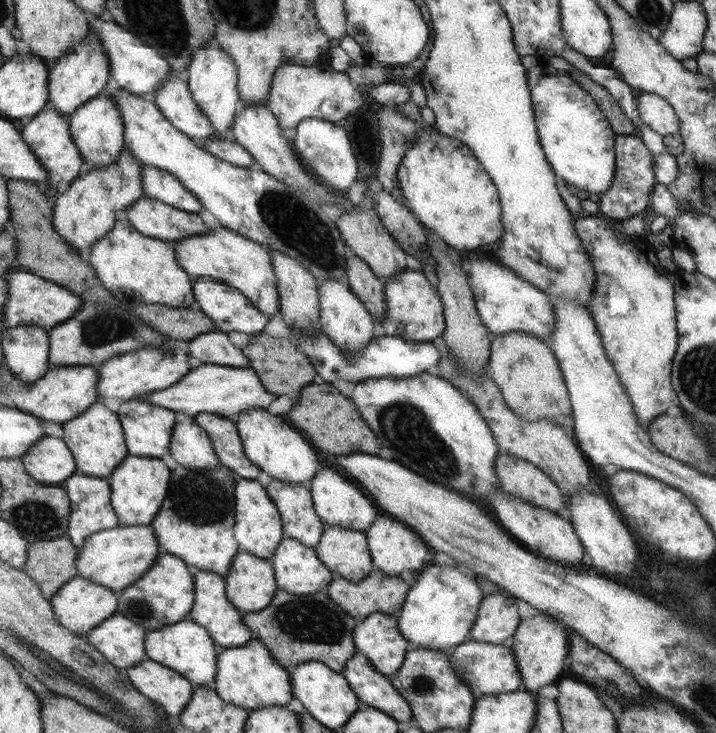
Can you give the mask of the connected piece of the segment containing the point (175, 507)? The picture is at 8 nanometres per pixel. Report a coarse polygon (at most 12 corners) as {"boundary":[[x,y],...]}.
{"boundary":[[216,470],[171,471],[151,522],[159,552],[226,575],[235,482]]}

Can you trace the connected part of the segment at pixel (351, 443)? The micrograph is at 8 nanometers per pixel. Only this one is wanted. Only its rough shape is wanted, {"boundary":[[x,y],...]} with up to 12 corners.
{"boundary":[[332,383],[285,413],[328,454],[378,455],[374,431]]}

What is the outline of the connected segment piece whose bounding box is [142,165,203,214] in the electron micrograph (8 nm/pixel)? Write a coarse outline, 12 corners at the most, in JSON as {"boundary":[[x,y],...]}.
{"boundary":[[142,166],[144,196],[199,214],[202,202],[175,175]]}

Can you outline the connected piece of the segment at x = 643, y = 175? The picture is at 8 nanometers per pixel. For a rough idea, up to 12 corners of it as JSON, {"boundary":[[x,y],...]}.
{"boundary":[[638,135],[615,138],[615,178],[599,194],[603,218],[648,206],[653,154]]}

